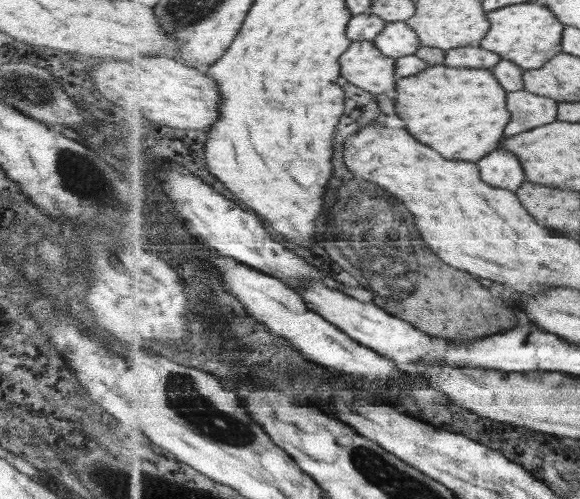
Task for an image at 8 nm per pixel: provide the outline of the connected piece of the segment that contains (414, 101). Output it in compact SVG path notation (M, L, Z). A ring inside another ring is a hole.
M431 67L425 73L415 77L404 77L397 83L399 101L396 99L396 111L402 119L409 123L409 131L433 149L441 151L449 159L478 162L485 155L499 149L501 139L505 137L505 129L513 121L513 113L507 107L507 89L499 83L491 69L453 69L453 67Z

